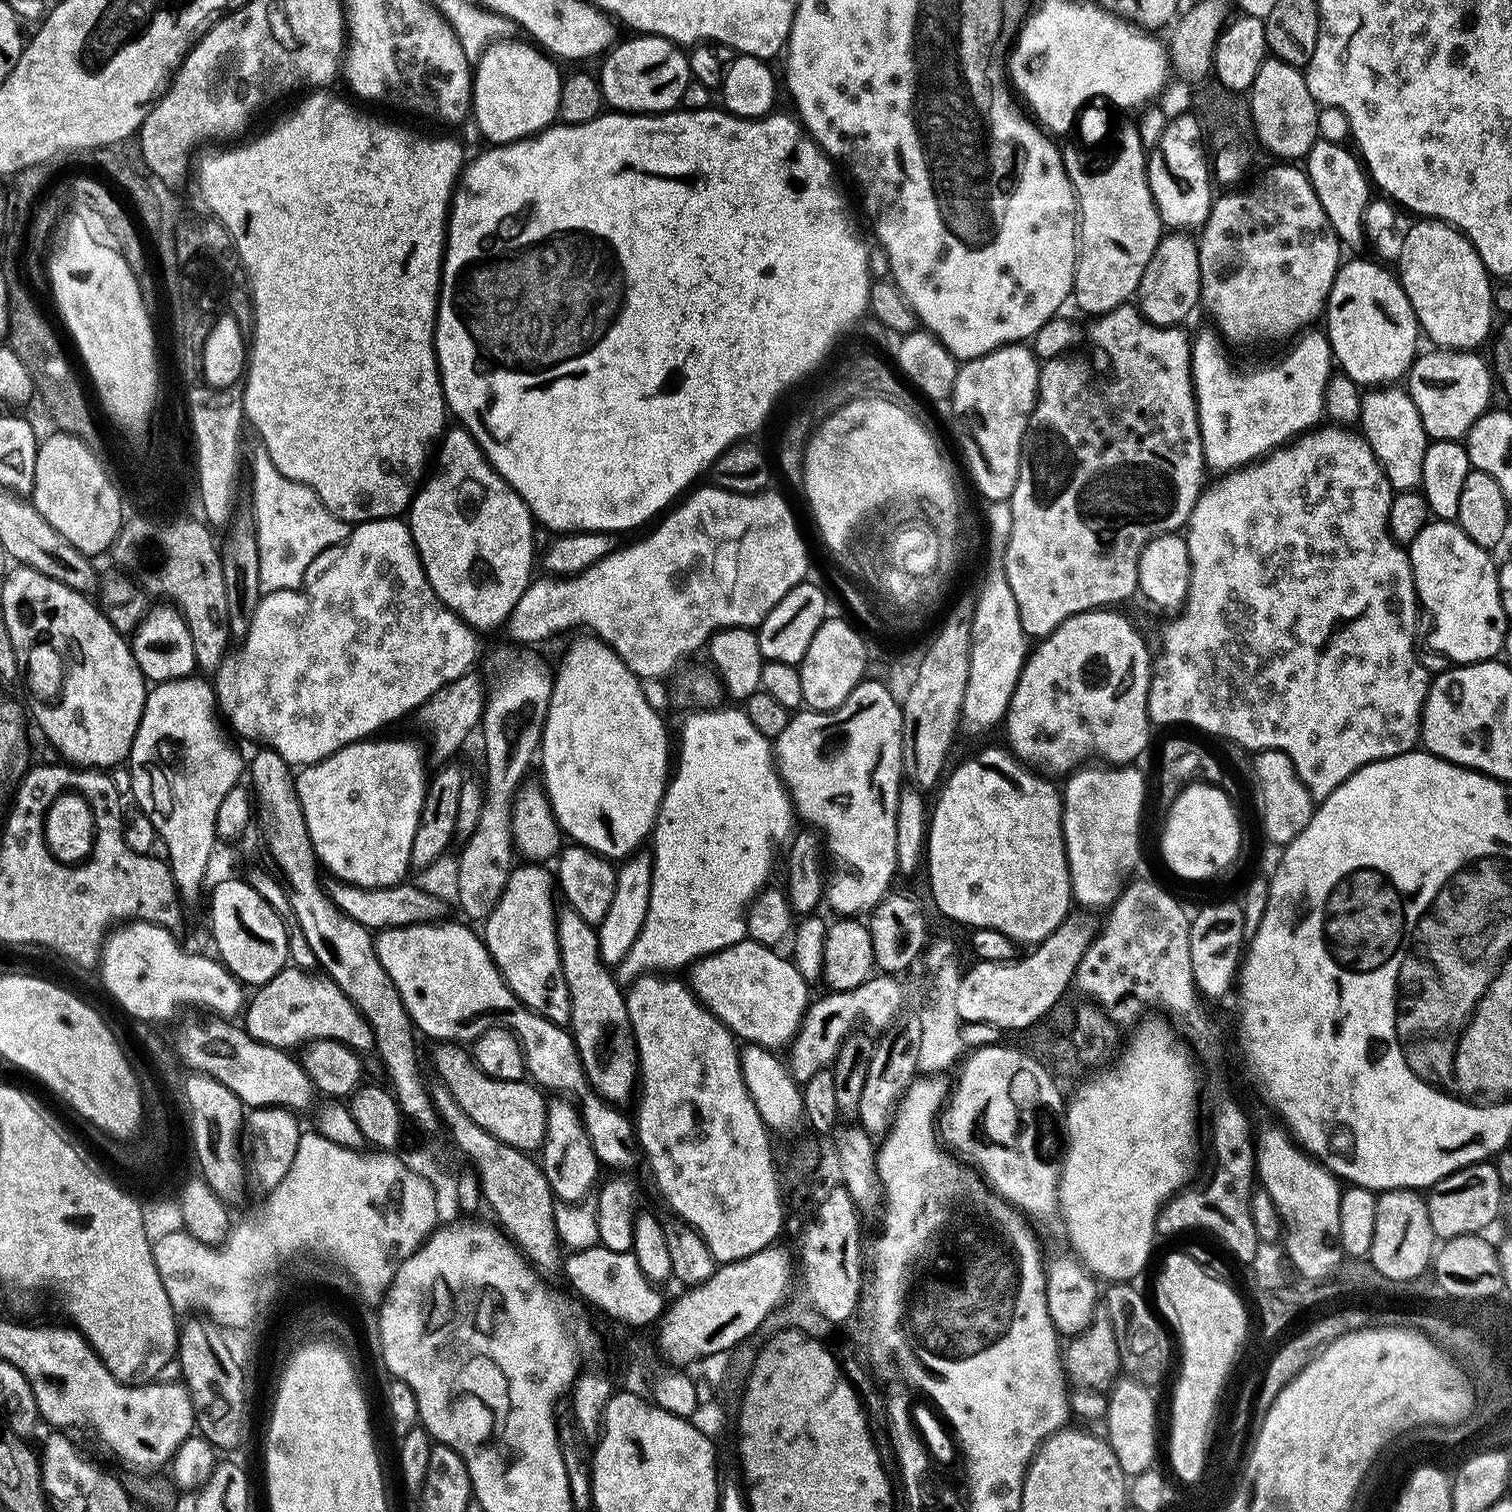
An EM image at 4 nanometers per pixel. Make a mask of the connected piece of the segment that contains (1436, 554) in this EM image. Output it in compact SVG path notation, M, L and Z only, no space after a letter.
M1433 519L1414 538L1407 549L1408 561L1412 564L1412 577L1419 603L1432 615L1431 651L1440 652L1453 665L1481 664L1484 660L1495 660L1504 651L1504 639L1510 630L1510 618L1504 613L1500 587L1498 586L1497 561L1492 561L1493 553L1478 546L1451 520Z

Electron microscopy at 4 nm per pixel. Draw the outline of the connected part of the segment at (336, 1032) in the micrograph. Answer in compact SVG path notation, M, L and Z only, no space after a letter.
M286 966L270 982L259 985L256 992L251 993L242 1013L242 1027L248 1035L258 1042L269 1044L275 1048L292 1050L292 1047L303 1045L304 1036L304 996L312 996L308 1000L308 1020L317 1037L339 1040L347 1048L357 1054L371 1053L376 1046L374 1030L364 1015L352 1005L350 998L323 974L305 970L295 966Z

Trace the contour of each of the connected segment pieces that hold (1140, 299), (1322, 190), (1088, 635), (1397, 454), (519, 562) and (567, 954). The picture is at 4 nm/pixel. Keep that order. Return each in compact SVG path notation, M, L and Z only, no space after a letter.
M1170 232L1163 235L1135 294L1136 306L1143 316L1154 325L1177 327L1181 325L1196 307L1199 307L1201 280L1198 266L1197 241L1184 232Z
M1320 137L1304 159L1304 169L1308 173L1311 185L1314 186L1318 200L1326 216L1330 218L1331 228L1340 239L1343 247L1358 248L1366 242L1363 226L1363 214L1368 202L1372 198L1369 177L1363 170L1361 161L1339 141L1328 140Z
M1093 610L1091 612L1079 612L1077 616L1072 616L1069 618L1066 622L1062 622L1058 627L1055 628L1053 632L1050 633L1050 635L1043 637L1039 641L1040 644L1037 646L1036 649L1034 647L1031 649L1030 655L1027 657L1027 660L1024 663L1024 668L1021 670L1021 676L1020 680L1017 682L1017 688L1013 692L1013 698L1012 701L1009 703L1008 711L1006 715L1006 725L1008 724L1008 740L1007 743L1010 745L1011 751L1015 753L1019 759L1027 762L1029 765L1032 766L1040 766L1036 764L1045 764L1048 768L1053 768L1056 772L1064 772L1067 773L1069 770L1075 769L1077 765L1081 763L1080 760L1083 758L1083 756L1088 756L1091 754L1091 752L1097 752L1100 756L1105 756L1105 761L1111 762L1113 765L1116 766L1124 766L1127 765L1129 762L1135 761L1132 760L1135 758L1135 756L1140 756L1144 752L1144 747L1148 744L1148 728L1150 729L1150 721L1148 718L1148 687L1152 685L1152 674L1154 671L1154 660L1153 657L1150 655L1150 649L1149 645L1145 641L1145 637L1141 635L1139 632L1136 633L1136 628L1134 625L1131 624L1130 621L1127 620L1124 616L1119 616L1119 611L1116 610Z
M1384 386L1379 390L1365 391L1358 428L1364 441L1374 450L1393 490L1417 491L1422 482L1422 458L1426 458L1430 439L1408 391L1400 386Z
M459 426L453 428L441 439L436 458L440 466L413 496L406 513L406 523L426 570L426 578L440 601L471 628L483 630L496 628L499 624L501 627L534 579L532 512L525 500L494 471L472 436Z
M561 907L556 913L556 937L571 998L570 1033L575 1040L581 1065L593 1091L601 1099L611 1105L624 1106L637 1091L640 1070L625 989L616 981L613 969L604 963L599 952L597 929L586 922L582 914L572 907Z

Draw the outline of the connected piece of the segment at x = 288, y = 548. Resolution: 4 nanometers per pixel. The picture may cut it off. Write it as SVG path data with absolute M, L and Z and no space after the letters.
M260 454L252 464L252 512L256 515L254 531L260 563L260 590L264 594L287 588L299 589L304 583L310 562L314 562L314 558L318 558L318 554L322 554L327 548L343 544L350 531L345 521L328 512L328 507L318 498L318 494L314 494L314 490L310 490L310 486L286 478L266 454Z

